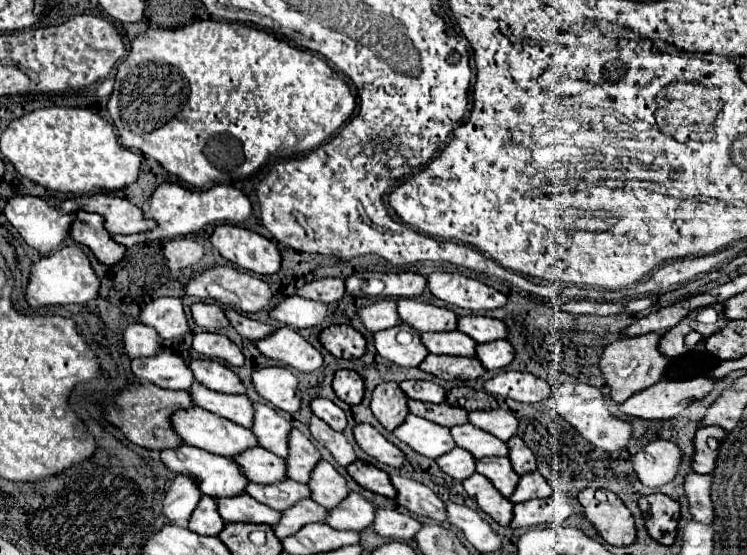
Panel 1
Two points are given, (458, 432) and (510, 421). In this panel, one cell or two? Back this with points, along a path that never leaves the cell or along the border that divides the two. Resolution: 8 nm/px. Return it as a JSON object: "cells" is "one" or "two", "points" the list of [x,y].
{"cells":"two","points":[[468,423],[507,443]]}

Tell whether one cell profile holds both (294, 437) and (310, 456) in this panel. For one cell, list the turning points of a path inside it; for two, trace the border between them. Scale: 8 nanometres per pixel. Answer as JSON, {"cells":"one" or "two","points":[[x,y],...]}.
{"cells":"one","points":[[298,449]]}

